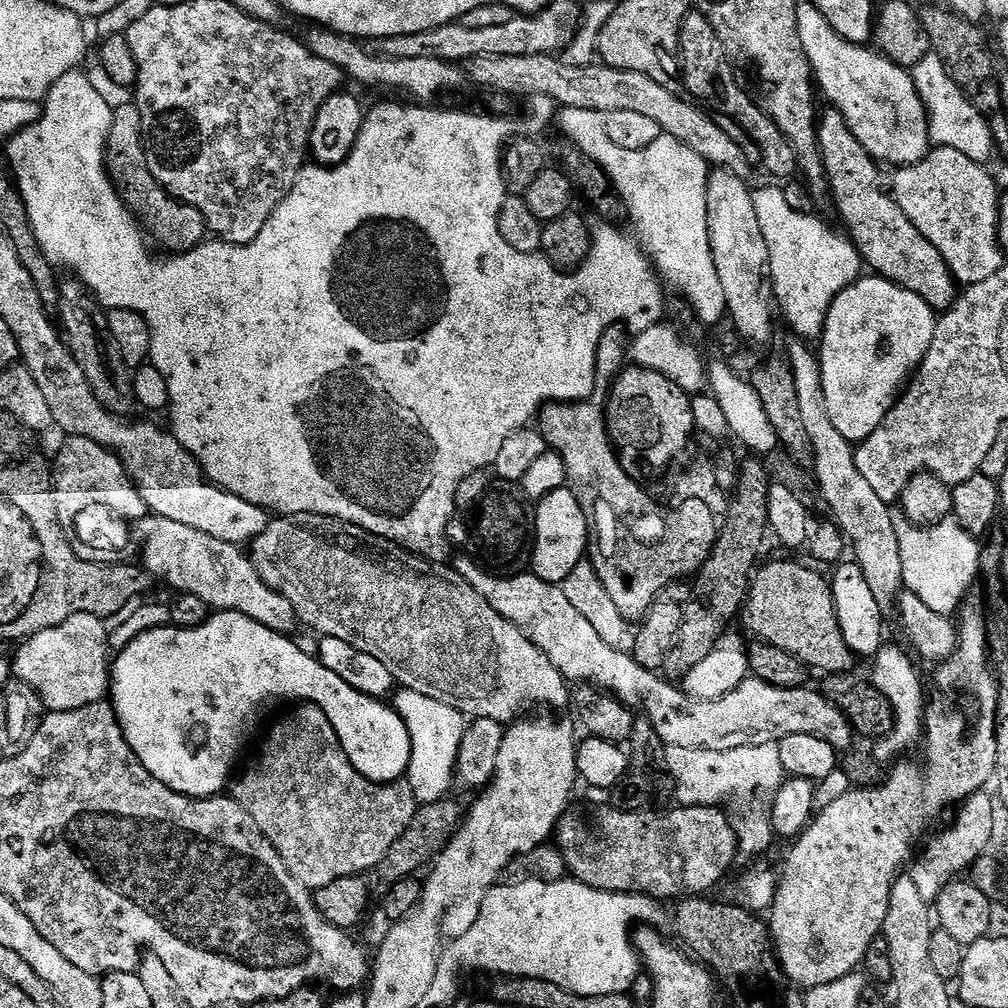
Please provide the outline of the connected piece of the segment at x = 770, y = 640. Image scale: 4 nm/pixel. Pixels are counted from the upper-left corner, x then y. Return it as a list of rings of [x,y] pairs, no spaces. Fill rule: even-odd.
[[[776,560],[773,564],[766,564],[755,573],[748,589],[748,599],[742,609],[742,621],[744,620],[745,626],[756,635],[756,638],[798,658],[809,669],[817,668],[821,674],[851,673],[858,660],[843,637],[829,577],[807,568],[804,564],[795,564],[792,560]]]

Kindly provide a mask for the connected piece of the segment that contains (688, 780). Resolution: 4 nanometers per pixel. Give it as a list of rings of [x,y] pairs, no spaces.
[[[778,744],[710,751],[705,748],[668,746],[667,771],[674,776],[681,807],[717,807],[730,802],[736,808],[737,849],[744,857],[766,853],[776,840],[772,827],[774,799],[786,780]]]

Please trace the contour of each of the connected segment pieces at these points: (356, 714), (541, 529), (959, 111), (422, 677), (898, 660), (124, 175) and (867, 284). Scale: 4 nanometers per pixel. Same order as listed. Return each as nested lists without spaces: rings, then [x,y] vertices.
[[[217,611],[201,628],[177,628],[175,626],[155,628],[138,638],[134,638],[134,642],[130,642],[126,647],[119,649],[117,656],[120,657],[117,660],[115,657],[112,668],[113,682],[110,686],[112,709],[115,710],[116,716],[120,720],[120,725],[124,730],[124,736],[130,742],[134,754],[138,754],[142,766],[146,766],[146,770],[150,770],[150,774],[154,778],[158,778],[158,782],[162,782],[170,790],[174,790],[178,794],[193,798],[211,798],[221,795],[225,791],[224,787],[228,784],[228,775],[231,774],[232,767],[235,766],[236,759],[240,756],[240,751],[247,746],[248,739],[255,734],[256,727],[260,724],[260,711],[268,703],[276,704],[279,700],[296,700],[292,702],[317,704],[336,727],[336,733],[340,735],[340,741],[350,758],[350,762],[354,766],[354,770],[358,770],[358,774],[362,774],[370,782],[375,784],[394,784],[403,781],[407,777],[408,767],[412,758],[412,738],[406,722],[396,712],[395,707],[388,705],[387,708],[384,705],[387,703],[383,699],[367,696],[358,690],[354,690],[354,686],[342,682],[342,678],[338,678],[338,674],[334,674],[334,670],[326,670],[326,666],[320,663],[313,653],[311,656],[310,653],[303,652],[292,641],[292,638],[289,638],[285,633],[270,630],[266,626],[254,622],[248,616],[243,616],[241,612]]]
[[[565,486],[556,489],[535,505],[531,571],[539,580],[547,584],[563,585],[570,570],[574,570],[574,566],[585,559],[589,548],[590,520],[571,488]]]
[[[929,54],[921,64],[916,64],[910,71],[918,94],[927,102],[926,107],[930,113],[928,134],[931,143],[937,148],[959,150],[966,154],[966,158],[987,165],[992,152],[994,153],[994,137],[989,121],[973,104],[968,103],[963,88],[952,79],[940,57]]]
[[[293,512],[273,519],[268,529],[252,541],[250,555],[252,565],[262,580],[296,607],[297,617],[303,623],[305,620],[314,631],[320,632],[321,637],[342,638],[342,642],[350,642],[354,650],[362,650],[362,654],[378,658],[378,662],[388,665],[393,681],[401,689],[426,694],[426,698],[434,698],[434,702],[446,702],[446,706],[450,706],[453,712],[461,712],[465,718],[490,718],[501,722],[512,722],[508,720],[514,719],[527,704],[549,704],[552,708],[564,708],[568,704],[569,707],[570,684],[556,669],[554,662],[550,662],[550,658],[546,658],[546,654],[542,654],[542,650],[538,650],[538,646],[534,646],[534,642],[530,642],[518,626],[502,618],[502,614],[498,614],[498,610],[494,610],[494,606],[490,606],[490,602],[486,602],[486,598],[482,598],[482,594],[478,594],[478,590],[474,590],[474,586],[470,586],[470,582],[466,582],[466,578],[462,578],[455,567],[448,565],[447,568],[447,563],[433,563],[415,552],[401,548],[393,540],[375,536],[350,522],[335,520],[317,512]]]
[[[884,645],[879,654],[874,658],[874,674],[872,681],[876,688],[882,690],[891,702],[894,725],[888,738],[875,741],[872,753],[879,764],[888,766],[903,757],[915,743],[923,737],[924,713],[926,711],[926,699],[920,676],[911,658],[898,646]]]
[[[134,102],[113,111],[106,153],[108,175],[124,197],[124,203],[132,209],[153,241],[156,239],[162,247],[168,248],[164,250],[172,254],[193,252],[199,244],[205,243],[209,235],[208,224],[197,208],[169,196],[154,174],[150,174],[148,159],[144,157],[144,133],[140,131],[141,126],[142,114]]]
[[[875,274],[865,275],[842,290],[838,298],[834,298],[824,323],[824,335],[818,341],[818,355],[830,422],[834,422],[834,430],[838,430],[842,438],[859,442],[870,438],[870,434],[882,426],[886,414],[900,399],[916,369],[926,358],[937,319],[937,313],[926,302],[922,302],[918,294]]]

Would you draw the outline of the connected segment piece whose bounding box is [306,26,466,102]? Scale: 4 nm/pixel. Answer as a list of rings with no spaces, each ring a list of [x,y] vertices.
[[[312,26],[309,29],[306,43],[310,51],[318,54],[318,58],[323,58],[326,62],[338,66],[350,80],[357,80],[368,88],[405,92],[409,96],[407,99],[412,102],[436,102],[439,101],[436,100],[439,96],[460,92],[464,84],[466,85],[464,69],[459,63],[438,58],[386,58],[369,50],[359,39],[319,26]]]

